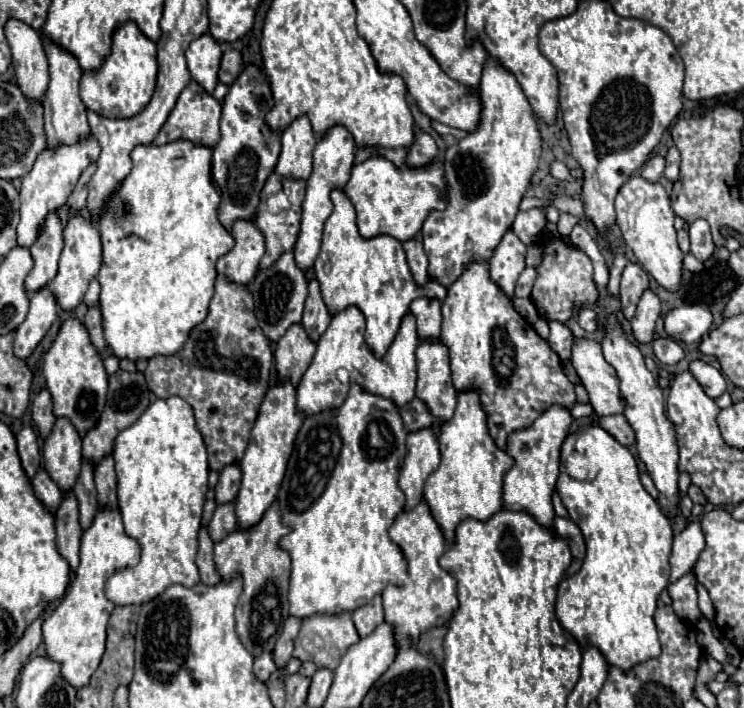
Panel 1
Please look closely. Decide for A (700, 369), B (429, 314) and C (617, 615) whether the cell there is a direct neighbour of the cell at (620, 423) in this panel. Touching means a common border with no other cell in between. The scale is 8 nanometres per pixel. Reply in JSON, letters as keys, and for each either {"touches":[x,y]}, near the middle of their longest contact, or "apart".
{"A":"apart","B":"apart","C":{"touches":[611,436]}}

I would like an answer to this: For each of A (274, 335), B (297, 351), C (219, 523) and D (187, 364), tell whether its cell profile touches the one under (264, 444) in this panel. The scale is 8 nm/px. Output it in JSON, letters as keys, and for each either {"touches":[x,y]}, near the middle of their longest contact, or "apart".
{"A":"apart","B":{"touches":[289,381]},"C":{"touches":[235,514]},"D":{"touches":[254,422]}}

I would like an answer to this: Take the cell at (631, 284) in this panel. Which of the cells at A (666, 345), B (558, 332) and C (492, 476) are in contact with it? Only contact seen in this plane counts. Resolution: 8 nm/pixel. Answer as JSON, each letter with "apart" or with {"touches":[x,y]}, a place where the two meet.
{"A":"apart","B":"apart","C":"apart"}

